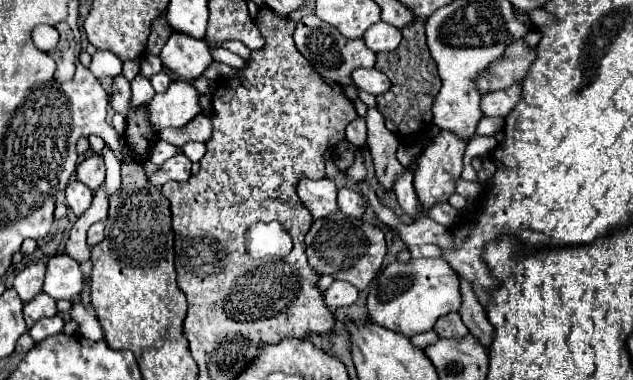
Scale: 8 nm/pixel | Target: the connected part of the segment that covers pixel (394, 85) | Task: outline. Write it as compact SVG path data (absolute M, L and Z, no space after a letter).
M415 18L413 24L403 28L403 42L397 50L387 54L377 54L375 68L387 74L391 80L391 88L381 96L375 96L379 112L385 118L385 126L399 138L399 142L407 144L413 136L423 132L423 124L431 124L431 104L441 88L441 78L437 74L437 64L429 54L425 42L425 20Z

